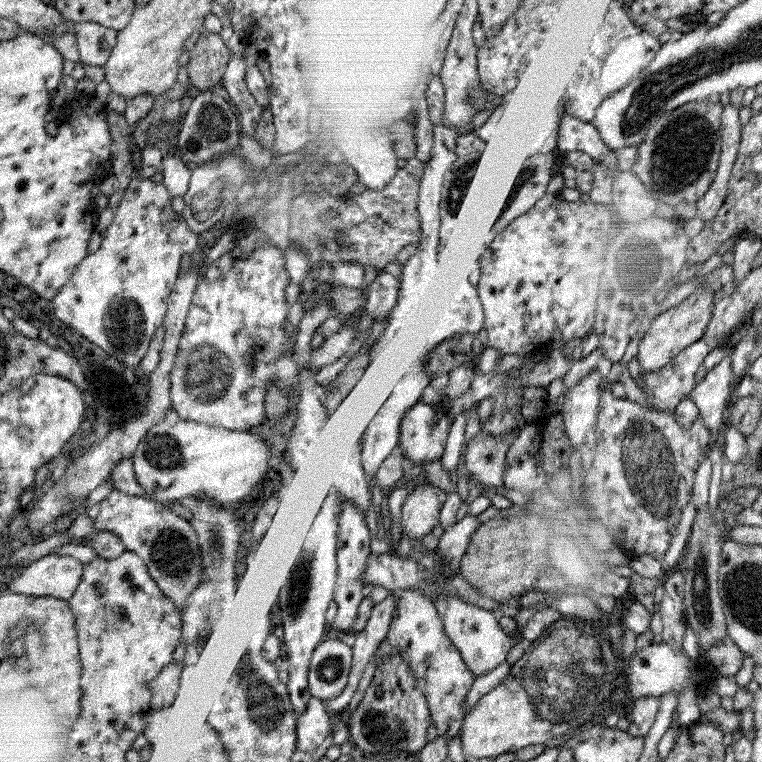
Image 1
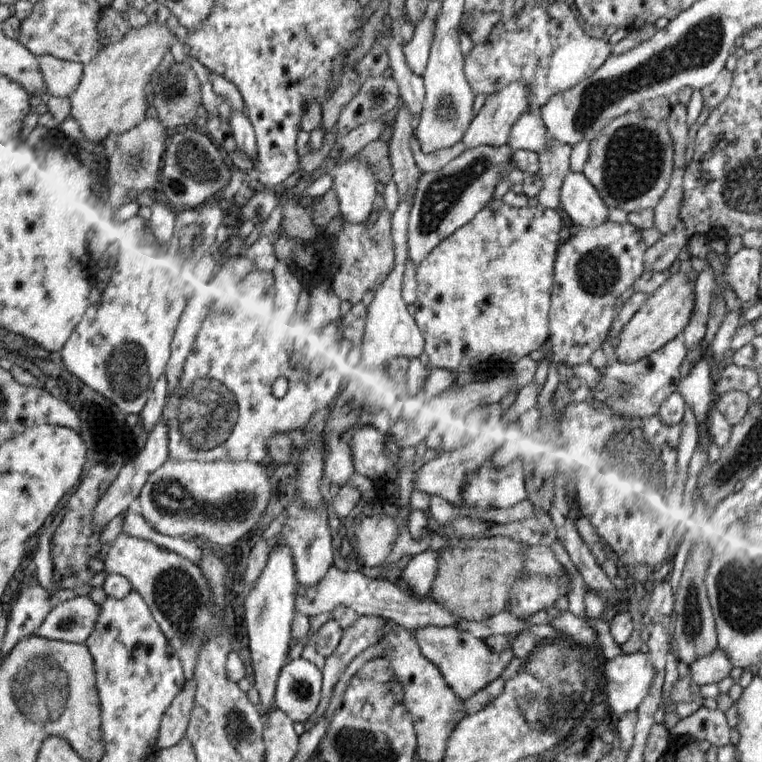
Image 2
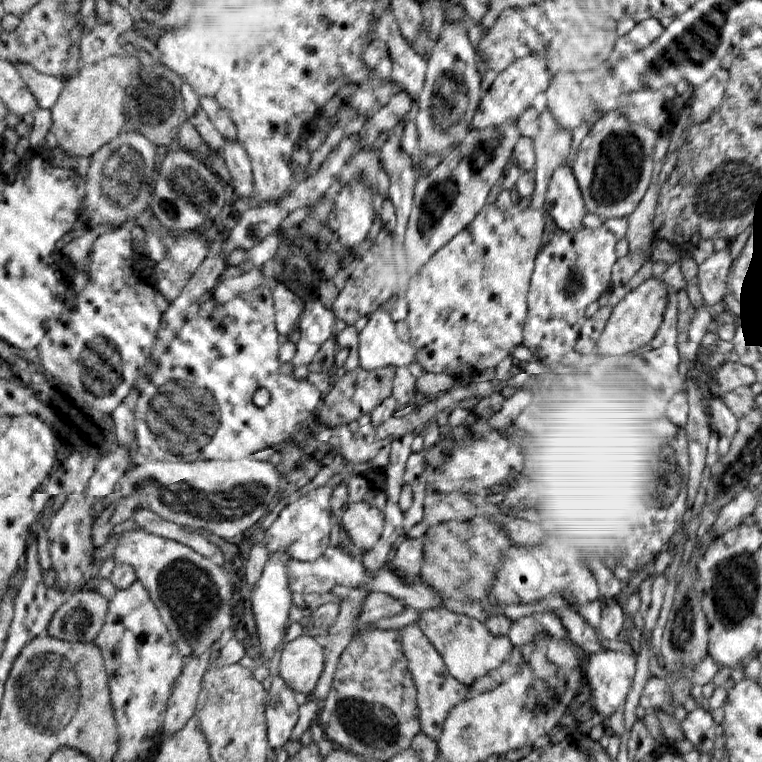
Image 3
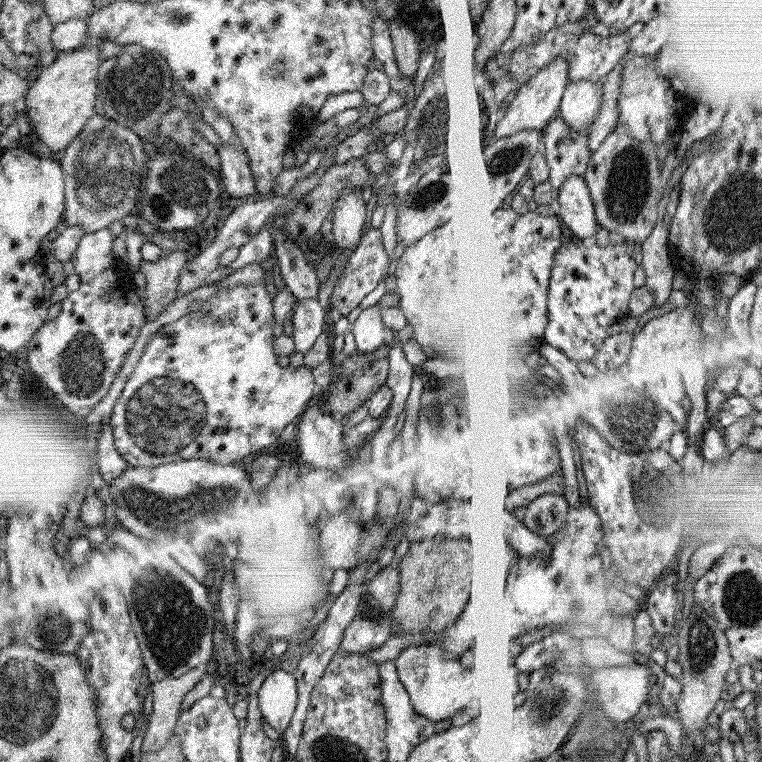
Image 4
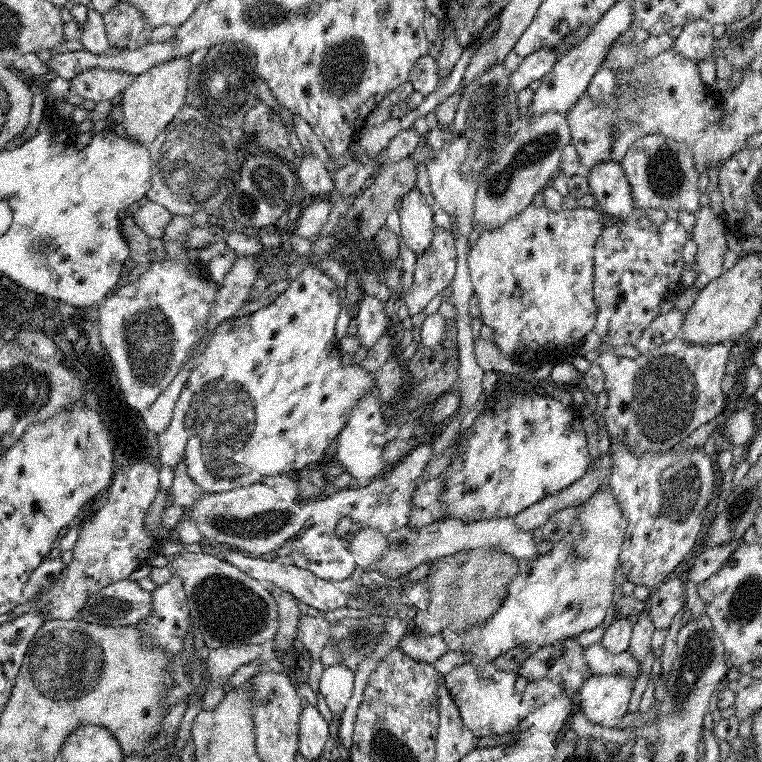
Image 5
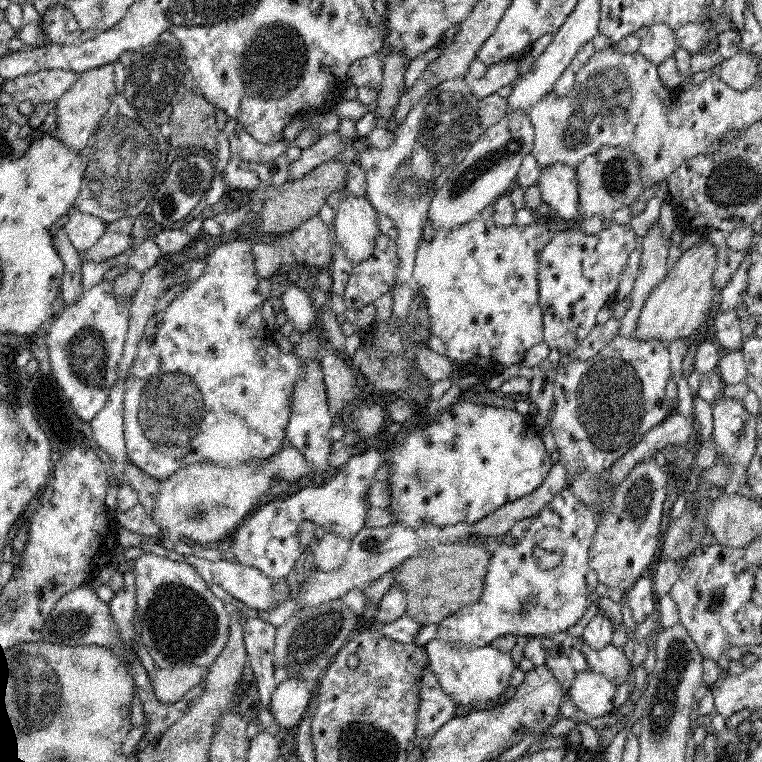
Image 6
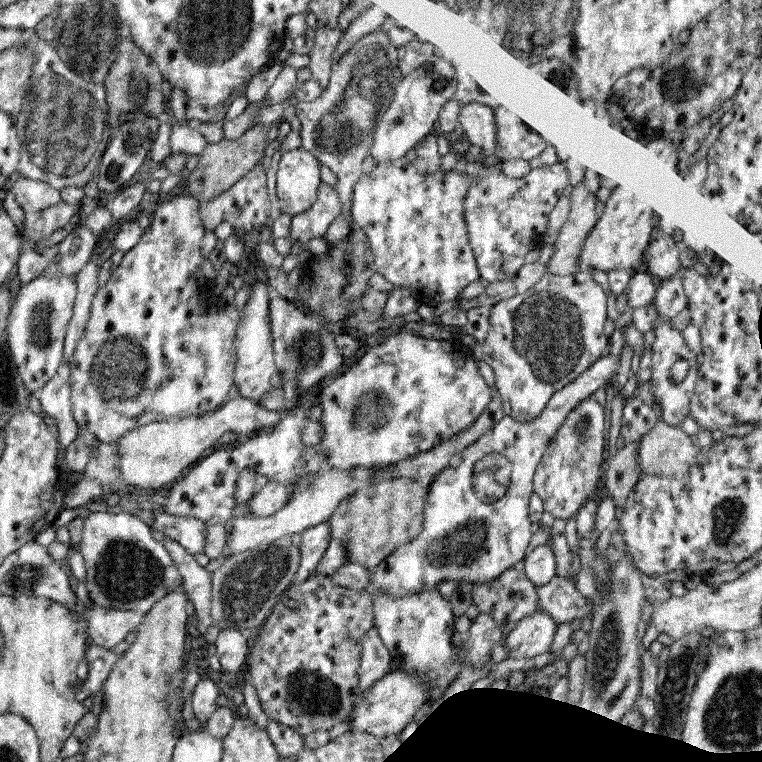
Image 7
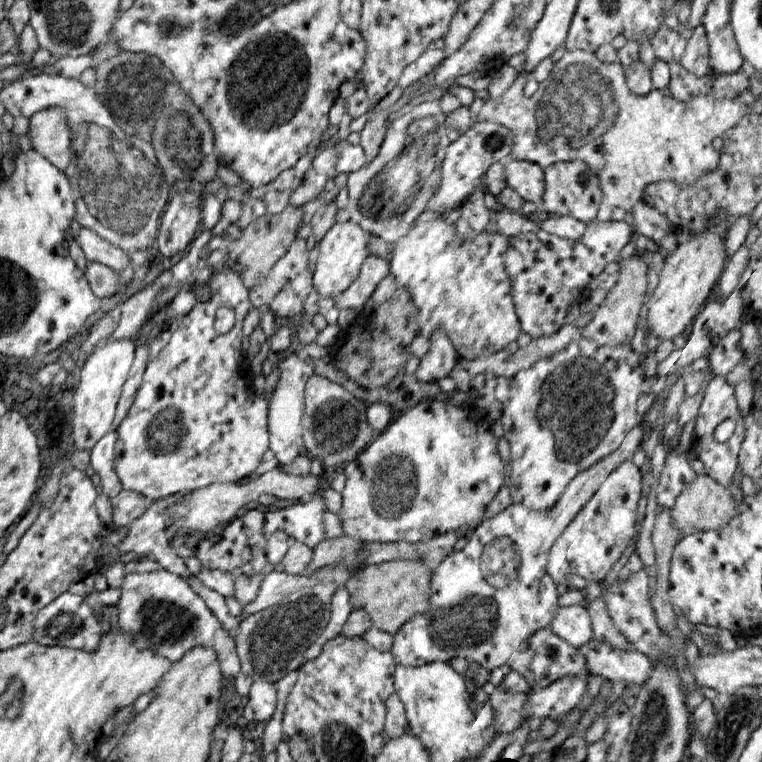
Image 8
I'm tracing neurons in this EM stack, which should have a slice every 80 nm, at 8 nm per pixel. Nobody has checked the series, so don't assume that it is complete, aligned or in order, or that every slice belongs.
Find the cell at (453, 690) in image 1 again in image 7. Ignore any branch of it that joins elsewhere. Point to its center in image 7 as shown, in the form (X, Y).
(375, 661)

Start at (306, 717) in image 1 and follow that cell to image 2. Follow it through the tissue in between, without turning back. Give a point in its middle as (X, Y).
(281, 739)

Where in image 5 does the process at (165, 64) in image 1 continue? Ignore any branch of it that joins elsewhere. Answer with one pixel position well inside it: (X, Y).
(156, 97)

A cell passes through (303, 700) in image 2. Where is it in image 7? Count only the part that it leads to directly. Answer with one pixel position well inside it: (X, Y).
(232, 647)

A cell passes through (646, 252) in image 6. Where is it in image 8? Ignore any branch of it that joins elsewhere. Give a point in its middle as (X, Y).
(616, 322)

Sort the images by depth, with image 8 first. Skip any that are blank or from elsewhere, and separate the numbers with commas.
8, 7, 6, 5, 4, 3, 2, 1

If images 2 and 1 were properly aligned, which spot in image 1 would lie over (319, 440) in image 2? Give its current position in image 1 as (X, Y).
(323, 405)

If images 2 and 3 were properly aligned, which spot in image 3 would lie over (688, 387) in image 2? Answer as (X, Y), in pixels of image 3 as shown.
(694, 384)

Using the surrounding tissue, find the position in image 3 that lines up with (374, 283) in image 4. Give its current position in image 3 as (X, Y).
(380, 298)

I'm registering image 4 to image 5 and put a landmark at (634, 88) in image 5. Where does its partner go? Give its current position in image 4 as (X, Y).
(601, 91)

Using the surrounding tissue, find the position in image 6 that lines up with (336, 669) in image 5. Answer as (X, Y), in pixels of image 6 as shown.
(293, 678)

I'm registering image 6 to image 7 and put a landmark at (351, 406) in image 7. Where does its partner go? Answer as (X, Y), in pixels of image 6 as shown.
(404, 471)

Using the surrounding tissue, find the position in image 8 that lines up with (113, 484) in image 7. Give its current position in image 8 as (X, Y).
(155, 539)

